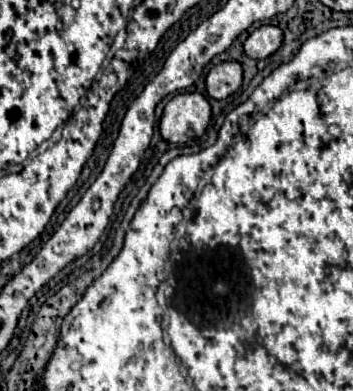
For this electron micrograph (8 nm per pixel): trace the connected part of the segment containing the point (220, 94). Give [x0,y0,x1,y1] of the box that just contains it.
[205,61,243,99]

